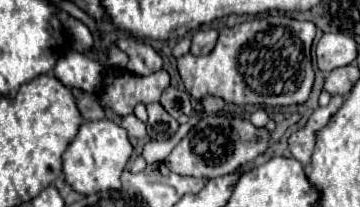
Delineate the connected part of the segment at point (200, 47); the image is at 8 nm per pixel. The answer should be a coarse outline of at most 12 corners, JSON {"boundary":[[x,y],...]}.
{"boundary":[[217,29],[193,33],[191,53],[207,55],[219,39]]}

